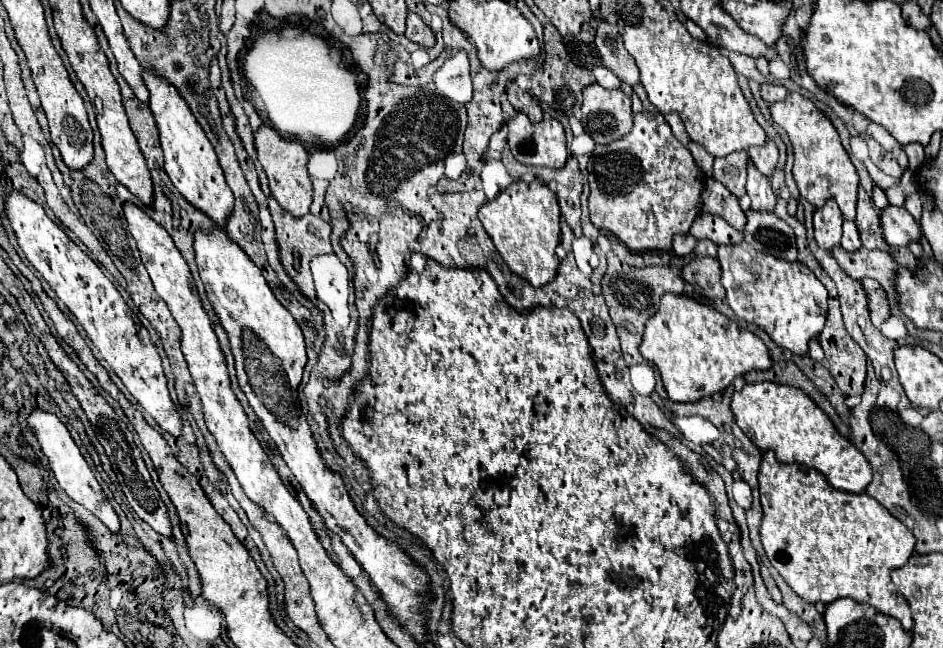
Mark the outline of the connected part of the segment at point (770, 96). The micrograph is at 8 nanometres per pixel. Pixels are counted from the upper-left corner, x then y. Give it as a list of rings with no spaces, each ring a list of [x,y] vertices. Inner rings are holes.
[[[762,84],[760,86],[760,94],[768,104],[774,104],[776,100],[784,100],[786,92],[788,90],[784,86],[778,86],[778,84]]]

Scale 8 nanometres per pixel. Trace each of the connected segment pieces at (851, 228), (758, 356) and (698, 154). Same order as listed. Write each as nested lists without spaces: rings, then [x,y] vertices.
[[[852,220],[844,222],[844,234],[842,234],[842,248],[844,250],[860,250],[862,242],[858,238],[858,228]]]
[[[670,292],[662,296],[660,310],[646,322],[640,352],[660,370],[664,388],[674,402],[698,402],[700,398],[726,390],[734,378],[750,370],[772,366],[768,348],[754,332],[726,318],[710,304]]]
[[[691,142],[689,150],[691,151],[691,154],[698,164],[699,168],[702,170],[705,176],[709,178],[712,174],[715,158],[695,142]]]

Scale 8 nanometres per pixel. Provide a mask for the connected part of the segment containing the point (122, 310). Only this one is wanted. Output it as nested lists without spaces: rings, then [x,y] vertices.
[[[12,190],[6,194],[6,212],[16,232],[18,244],[30,264],[50,282],[58,298],[84,326],[92,344],[124,382],[128,392],[138,400],[138,404],[156,420],[164,432],[170,432],[178,438],[182,434],[182,418],[170,398],[160,354],[152,344],[148,330],[144,326],[140,328],[136,314],[128,308],[116,286],[104,276],[98,264],[86,252],[82,252],[58,224],[46,216],[40,204],[26,198],[22,192]]]

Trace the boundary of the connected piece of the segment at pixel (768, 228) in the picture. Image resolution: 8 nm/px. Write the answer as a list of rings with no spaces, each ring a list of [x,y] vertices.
[[[746,212],[746,228],[744,238],[754,246],[758,252],[774,254],[776,258],[796,260],[796,238],[792,228],[778,218],[774,212]]]

